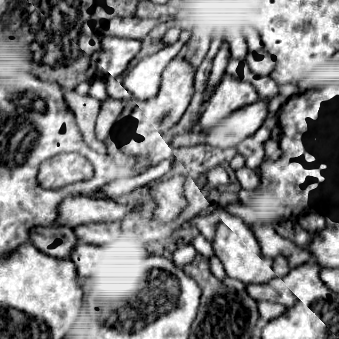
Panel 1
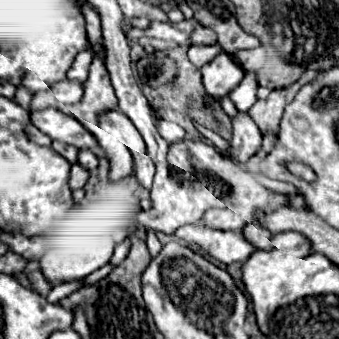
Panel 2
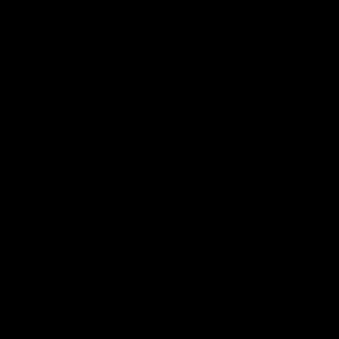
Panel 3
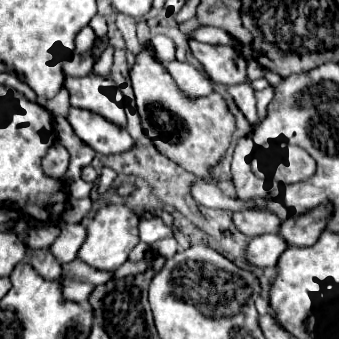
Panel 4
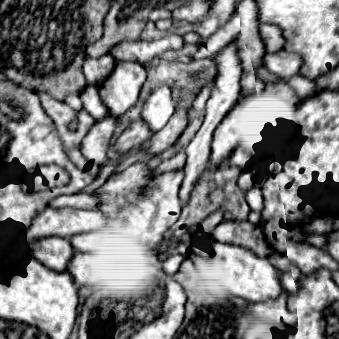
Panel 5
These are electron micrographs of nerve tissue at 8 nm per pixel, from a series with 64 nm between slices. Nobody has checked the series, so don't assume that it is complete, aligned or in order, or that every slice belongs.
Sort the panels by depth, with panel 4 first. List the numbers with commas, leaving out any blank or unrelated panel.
4, 1, 5, 2

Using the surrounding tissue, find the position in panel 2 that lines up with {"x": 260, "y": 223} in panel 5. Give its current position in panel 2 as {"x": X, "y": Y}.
{"x": 69, "y": 203}

